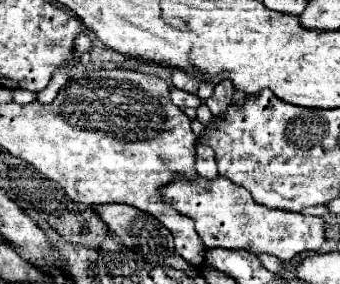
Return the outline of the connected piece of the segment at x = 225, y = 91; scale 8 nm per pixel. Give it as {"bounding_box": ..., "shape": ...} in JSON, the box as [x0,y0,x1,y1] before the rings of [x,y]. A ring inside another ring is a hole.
{"bounding_box":[206,80,234,116],"shape":[[[222,80],[216,84],[212,98],[206,100],[206,106],[214,116],[220,116],[228,108],[228,104],[232,102],[232,92],[234,92],[232,80]]]}

